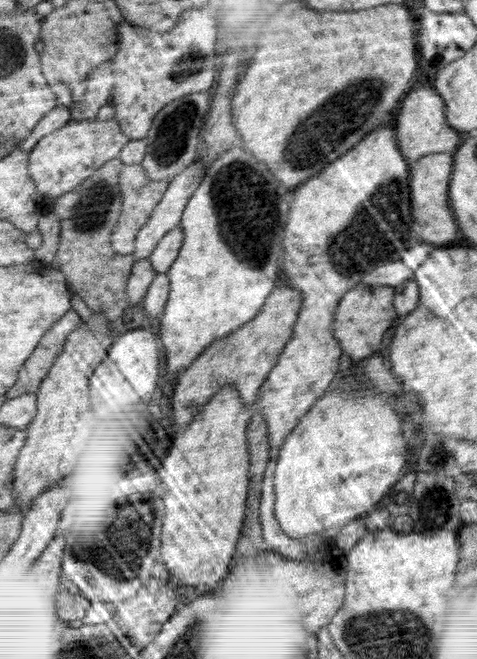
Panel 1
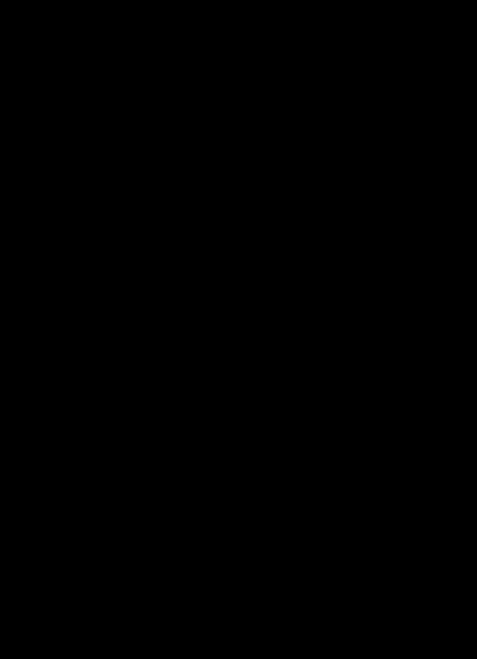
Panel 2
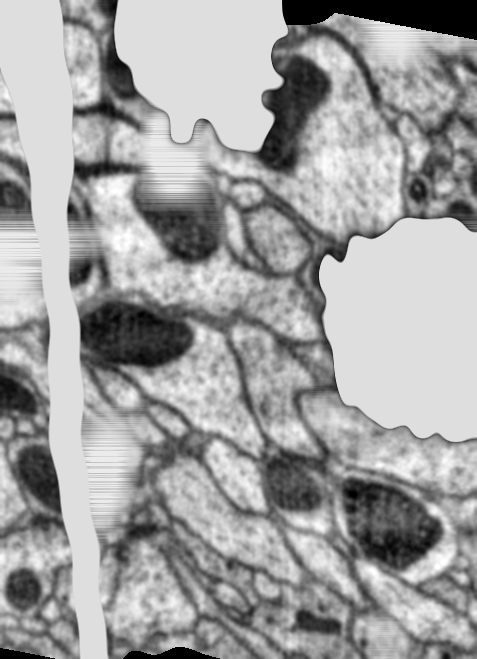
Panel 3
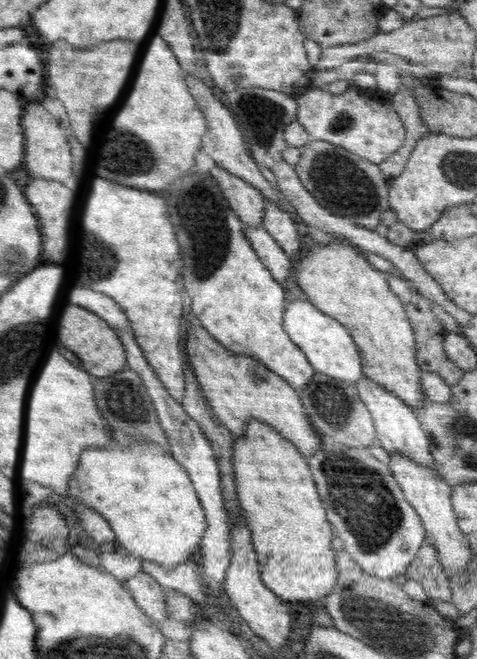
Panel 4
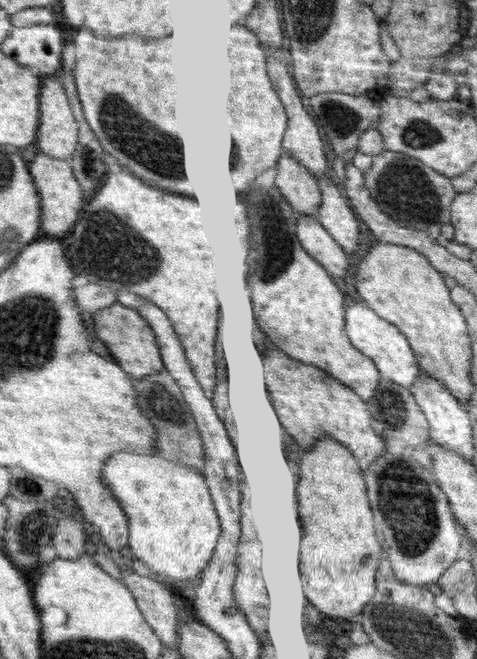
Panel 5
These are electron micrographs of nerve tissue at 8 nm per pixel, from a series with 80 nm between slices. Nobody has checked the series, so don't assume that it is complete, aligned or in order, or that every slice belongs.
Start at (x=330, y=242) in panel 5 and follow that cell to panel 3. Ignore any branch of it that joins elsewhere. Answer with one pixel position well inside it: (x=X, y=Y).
(x=176, y=426)

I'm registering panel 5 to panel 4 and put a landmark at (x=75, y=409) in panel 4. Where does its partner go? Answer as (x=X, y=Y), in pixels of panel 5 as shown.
(x=99, y=404)

